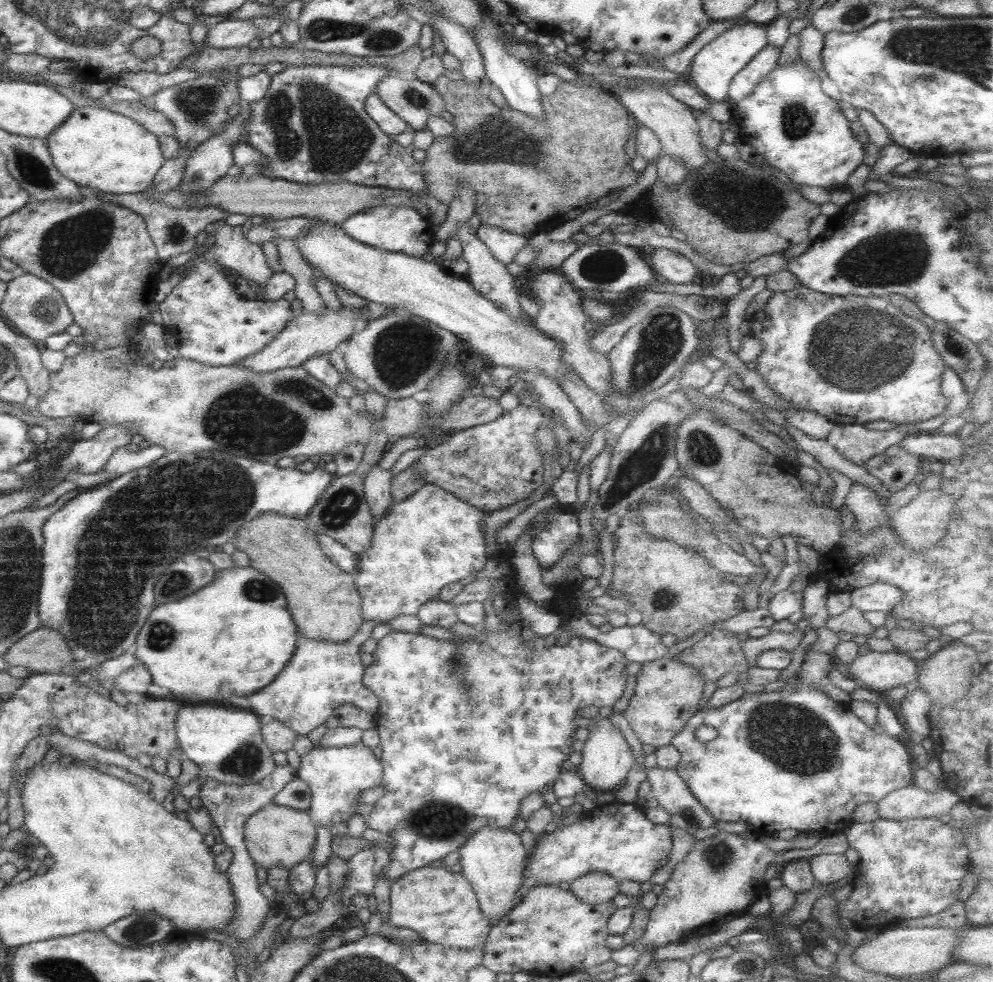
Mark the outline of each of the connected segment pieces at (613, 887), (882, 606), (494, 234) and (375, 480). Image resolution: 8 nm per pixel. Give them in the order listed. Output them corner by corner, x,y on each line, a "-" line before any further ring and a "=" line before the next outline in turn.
590,872
571,881
568,888
581,902
609,902
618,892
618,882
604,872
=
874,582
850,592
850,606
861,612
883,612
889,615
892,608
902,599
902,592
884,582
=
480,225
475,230
476,238
489,250
500,264
513,262
513,256
525,245
525,238
499,228
=
369,468
362,482
362,493
375,525
392,505
390,495
391,470

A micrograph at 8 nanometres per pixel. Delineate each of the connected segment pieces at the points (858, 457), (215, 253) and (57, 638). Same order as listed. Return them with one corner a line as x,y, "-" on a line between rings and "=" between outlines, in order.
901,423
894,428
879,431
864,428
863,425
843,425
842,435
835,442
834,449
845,459
857,466
881,454
886,448
910,434
912,423
=
221,219
213,222
215,244
213,244
213,250
209,250
203,259
235,272
245,280
253,280
258,286
254,288
255,300
263,301
260,298
263,283
268,281
273,273
267,267
267,259
263,255
263,250
259,245
245,240
241,226
231,227
223,221
=
41,626
19,638
15,644
8,646
2,658
8,667
26,668
28,675
49,674
75,677
81,672
73,663
72,654
63,635
56,630

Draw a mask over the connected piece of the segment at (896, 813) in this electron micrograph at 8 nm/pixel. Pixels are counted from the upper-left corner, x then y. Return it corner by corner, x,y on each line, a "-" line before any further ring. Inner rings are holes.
914,784
889,791
881,801
875,803
878,819
903,821
913,818
934,818
946,815
960,801
949,789
926,791

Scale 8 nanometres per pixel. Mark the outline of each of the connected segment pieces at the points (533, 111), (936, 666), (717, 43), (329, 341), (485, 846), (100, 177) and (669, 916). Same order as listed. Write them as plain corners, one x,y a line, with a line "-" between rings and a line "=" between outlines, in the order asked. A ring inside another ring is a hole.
486,12
484,18
480,20
480,24
474,30
473,40
477,43
478,51
481,53
485,76
490,84
493,84
499,90
499,94
503,96
508,108
521,112
521,114
527,114
529,118
534,118
534,120
540,120
544,114
540,105
541,95
535,84
539,75
537,75
535,69
527,67
518,58
506,54
504,44
497,35
497,24
493,16
=
950,641
919,663
917,680
913,686
917,686
919,691
925,693
925,697
929,699
930,707
949,707
962,702
966,692
970,689
969,678
973,676
971,664
975,662
975,653
976,650
964,644
=
749,22
737,23
729,27
694,55
693,62
687,71
686,82
706,99
717,102
724,100
731,79
753,58
753,55
767,45
765,31
765,26
=
339,307
337,311
325,308
321,314
301,312
292,318
265,348
235,365
256,373
299,367
313,356
321,356
322,354
328,356
338,344
349,341
349,337
357,330
356,324
359,321
367,324
376,317
369,309
360,313
343,307
=
482,826
458,848
460,875
469,883
479,908
489,922
496,921
515,905
516,894
524,881
527,852
521,845
519,835
510,827
=
98,106
74,107
65,122
46,138
45,145
61,176
79,187
115,195
145,191
165,159
154,134
125,115
=
717,831
696,840
693,848
675,865
671,876
662,884
656,903
648,910
648,921
640,940
633,946
641,951
647,947
662,947
671,943
697,939
715,932
734,918
743,917
749,905
765,890
763,874
769,864
787,862
784,854
769,850
757,839

